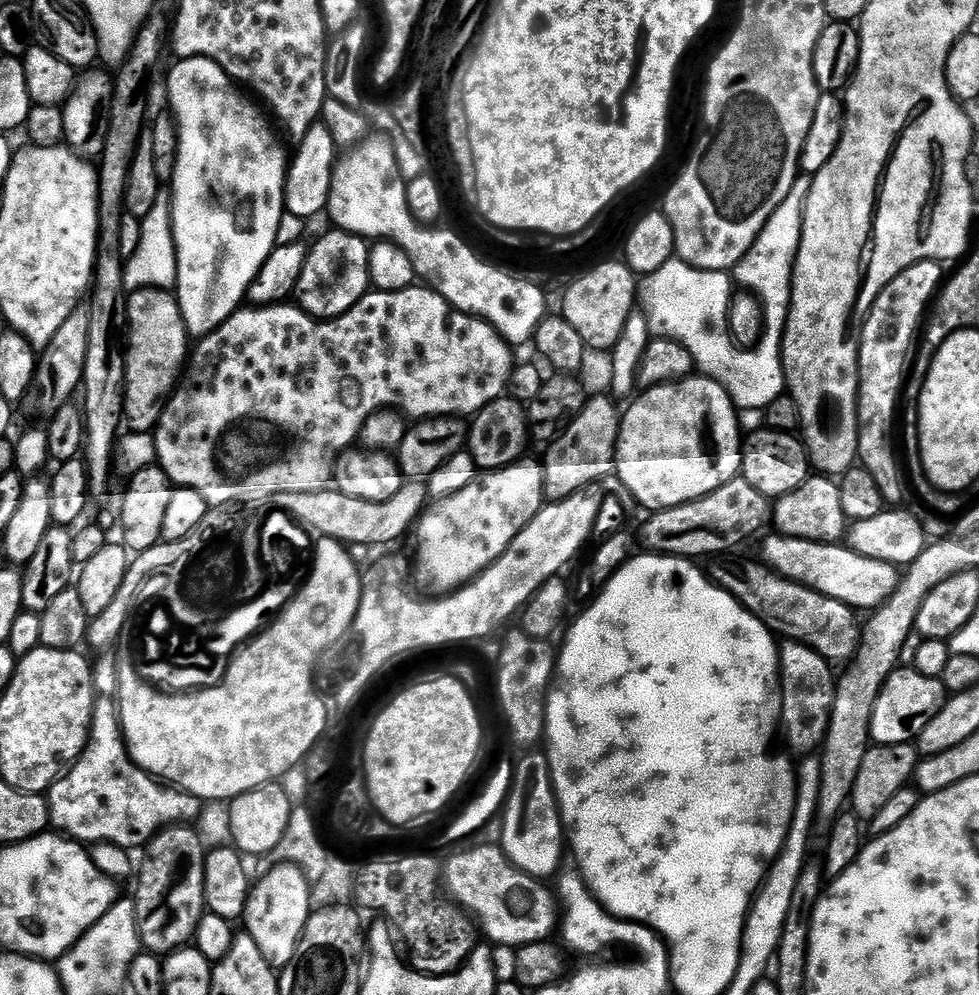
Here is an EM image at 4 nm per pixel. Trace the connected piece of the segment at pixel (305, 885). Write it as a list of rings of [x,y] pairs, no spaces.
[[[278,864],[267,869],[269,872],[260,881],[251,885],[246,910],[242,917],[247,935],[258,942],[258,950],[268,957],[273,969],[283,969],[294,958],[300,936],[310,913],[313,911],[312,896],[308,893],[310,883],[302,869],[293,864]]]

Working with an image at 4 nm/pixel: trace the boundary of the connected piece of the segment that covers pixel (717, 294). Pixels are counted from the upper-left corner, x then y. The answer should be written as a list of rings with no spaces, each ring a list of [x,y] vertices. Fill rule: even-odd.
[[[673,258],[666,262],[666,266],[662,266],[658,270],[654,270],[650,275],[643,277],[639,281],[638,284],[638,308],[639,311],[645,318],[645,321],[648,323],[648,331],[651,333],[653,337],[663,338],[665,340],[673,340],[674,342],[678,342],[682,346],[686,346],[686,350],[690,350],[690,354],[692,355],[693,365],[703,375],[707,376],[710,380],[716,380],[717,383],[723,386],[725,392],[727,392],[728,396],[731,398],[732,403],[736,405],[737,409],[746,408],[761,408],[767,409],[769,404],[772,404],[777,400],[778,397],[783,395],[786,390],[786,385],[784,382],[784,365],[783,365],[783,343],[776,340],[776,336],[768,336],[767,332],[763,332],[762,336],[764,339],[768,340],[768,344],[764,344],[761,341],[755,347],[749,350],[741,350],[736,341],[732,339],[729,330],[728,330],[728,306],[732,301],[734,289],[734,280],[728,272],[704,272],[700,268],[695,268],[694,266],[690,266],[685,263],[684,260],[679,258]]]

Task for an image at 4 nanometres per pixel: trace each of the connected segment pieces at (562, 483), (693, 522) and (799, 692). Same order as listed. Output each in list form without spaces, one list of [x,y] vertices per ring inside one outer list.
[[[593,395],[585,403],[584,409],[576,413],[571,423],[563,429],[565,432],[561,431],[551,441],[553,444],[549,446],[544,460],[542,459],[544,494],[549,501],[564,500],[579,488],[603,481],[603,476],[613,475],[621,413],[618,408],[616,412],[615,406],[611,403],[616,405],[607,395]]]
[[[737,478],[718,486],[710,494],[682,506],[664,508],[661,512],[652,512],[645,522],[640,536],[649,553],[671,554],[685,558],[712,558],[723,546],[724,540],[732,540],[736,535],[752,536],[768,516],[768,505],[764,495],[750,482]]]
[[[784,642],[778,648],[780,654],[780,724],[782,725],[782,736],[788,739],[788,744],[796,752],[812,752],[821,747],[828,737],[828,723],[832,717],[832,707],[836,697],[837,677],[832,676],[833,665],[825,660],[823,656],[805,644],[795,642]]]

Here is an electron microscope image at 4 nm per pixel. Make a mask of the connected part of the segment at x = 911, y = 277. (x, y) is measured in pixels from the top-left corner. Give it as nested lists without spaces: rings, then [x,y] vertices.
[[[923,260],[902,270],[902,274],[898,274],[898,278],[894,278],[878,294],[871,310],[868,311],[868,317],[860,327],[860,393],[856,395],[858,460],[874,478],[885,505],[888,506],[903,505],[900,503],[904,500],[904,488],[906,492],[906,476],[894,447],[898,393],[904,387],[910,353],[913,351],[918,329],[925,319],[926,309],[941,287],[940,268],[941,265],[937,261]]]

